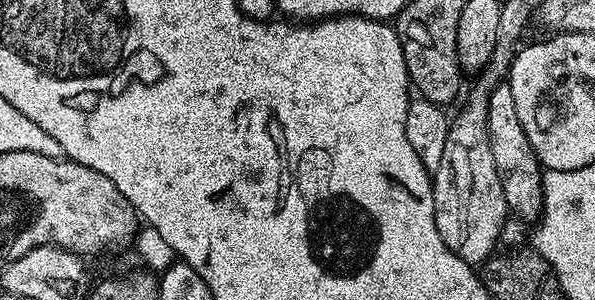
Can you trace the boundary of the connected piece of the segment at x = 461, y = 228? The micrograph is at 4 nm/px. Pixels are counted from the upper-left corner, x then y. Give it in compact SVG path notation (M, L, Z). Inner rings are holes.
M521 20L521 25L526 28L517 28L517 36L509 36L513 28L499 28L491 58L476 75L467 102L450 121L442 161L431 176L436 229L444 244L471 266L482 265L496 251L495 244L509 215L502 180L495 166L494 154L491 153L487 110L490 108L491 94L509 77L530 22Z

